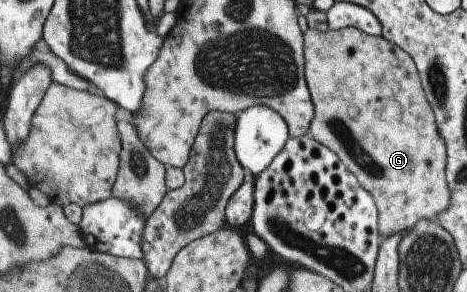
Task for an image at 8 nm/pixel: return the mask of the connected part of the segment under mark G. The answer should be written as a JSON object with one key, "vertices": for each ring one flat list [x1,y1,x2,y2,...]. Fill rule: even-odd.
{"vertices":[[308,27,303,32,303,54,305,80,315,109,309,135,336,153,373,197,382,240,411,230,419,219,435,220,451,199,445,178,446,147,412,57,384,36,365,34,355,27,328,31]]}

